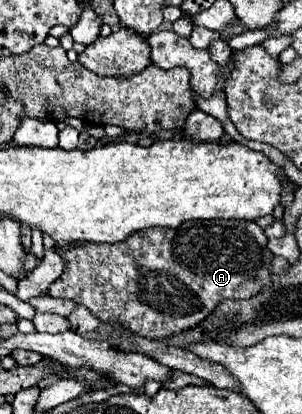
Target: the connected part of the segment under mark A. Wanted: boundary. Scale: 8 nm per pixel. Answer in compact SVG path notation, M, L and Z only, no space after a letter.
M188 220L178 228L146 228L122 244L82 244L58 250L64 260L62 276L50 284L52 298L70 298L102 322L120 322L132 332L156 340L200 324L224 300L250 298L270 284L272 258L268 238L256 222L246 220Z

